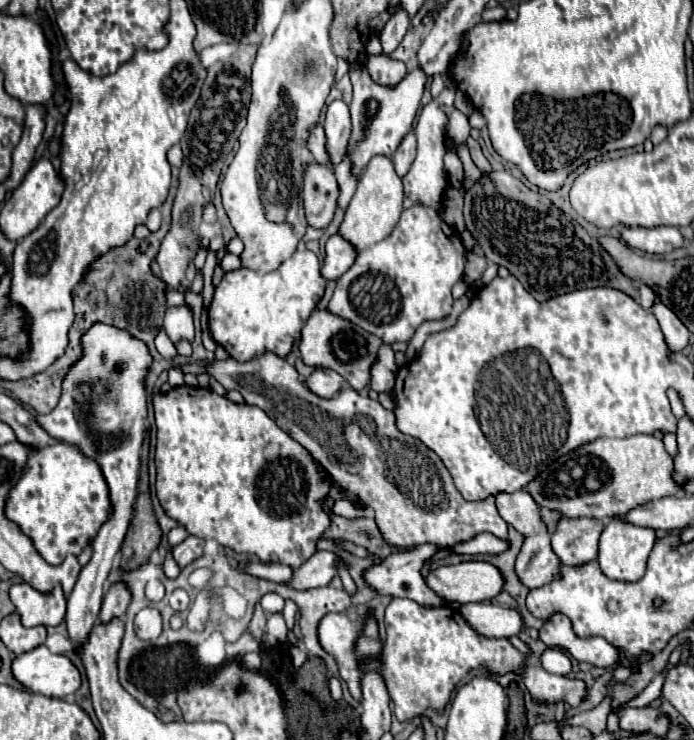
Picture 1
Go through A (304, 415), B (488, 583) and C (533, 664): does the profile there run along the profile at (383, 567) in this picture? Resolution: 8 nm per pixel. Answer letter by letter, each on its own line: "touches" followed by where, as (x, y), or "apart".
A: touches (423, 544)
B: touches (436, 595)
C: touches (417, 602)

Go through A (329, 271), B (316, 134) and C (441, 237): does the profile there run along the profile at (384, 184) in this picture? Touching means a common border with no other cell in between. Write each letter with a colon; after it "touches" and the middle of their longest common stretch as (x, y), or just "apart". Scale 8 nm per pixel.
A: touches (347, 242)
B: apart
C: touches (384, 238)

